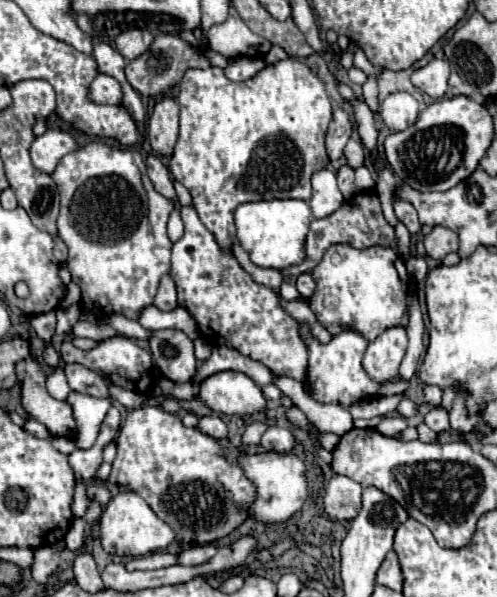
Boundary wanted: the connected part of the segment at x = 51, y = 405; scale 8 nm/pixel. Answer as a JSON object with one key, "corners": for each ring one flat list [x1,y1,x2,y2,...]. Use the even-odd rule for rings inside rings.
{"corners":[[28,356,20,364,20,404,30,418,44,424,52,436,74,440,78,426,68,400,56,400,46,390,46,370,34,356]]}

